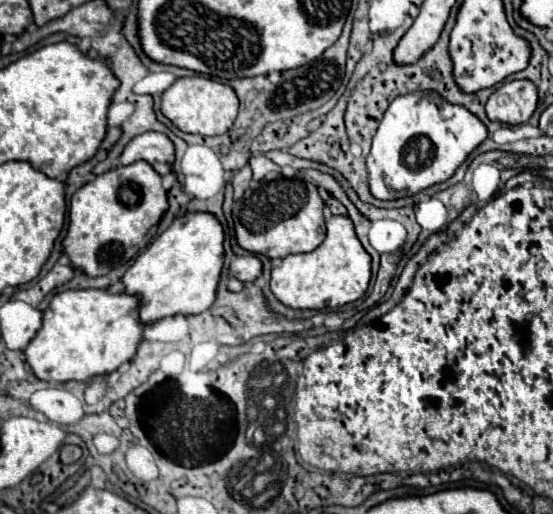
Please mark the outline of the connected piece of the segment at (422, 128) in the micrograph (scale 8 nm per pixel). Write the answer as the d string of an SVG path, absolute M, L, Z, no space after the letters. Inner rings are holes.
M435 91L397 97L383 115L367 155L369 191L375 199L411 197L431 185L443 183L487 139L487 127L465 107L451 105Z

